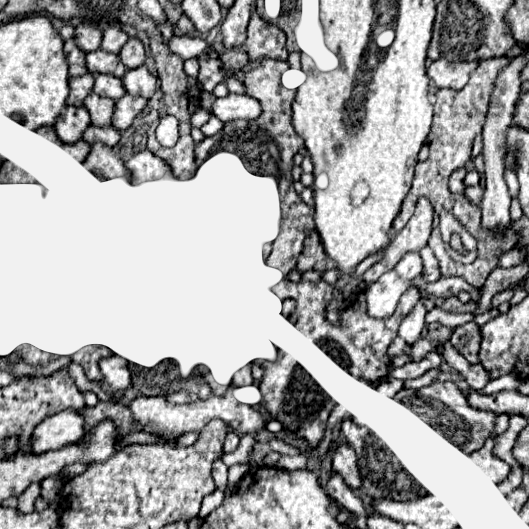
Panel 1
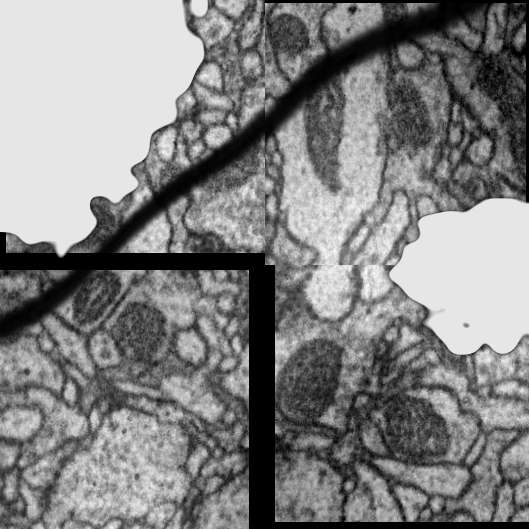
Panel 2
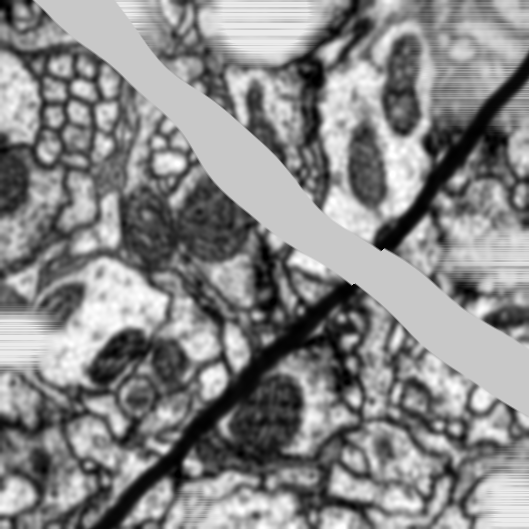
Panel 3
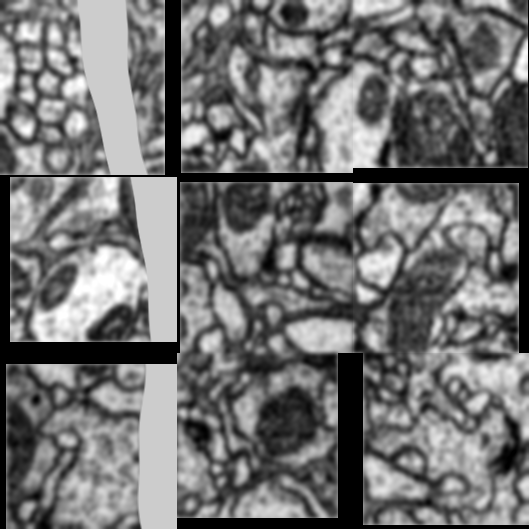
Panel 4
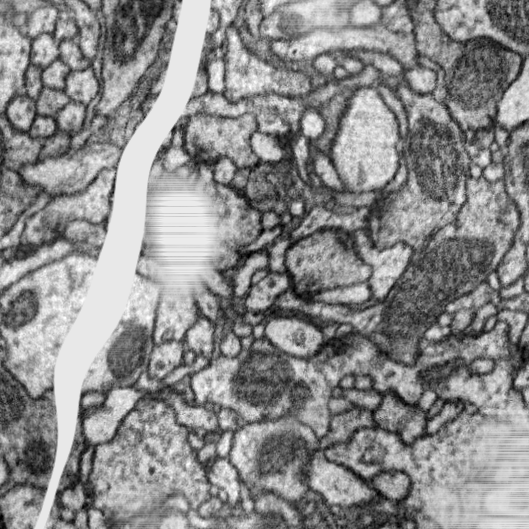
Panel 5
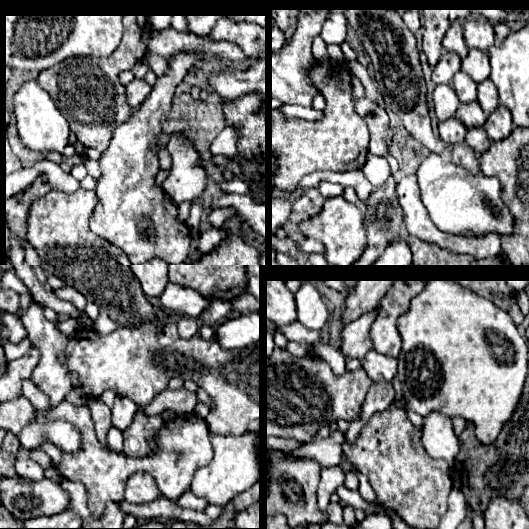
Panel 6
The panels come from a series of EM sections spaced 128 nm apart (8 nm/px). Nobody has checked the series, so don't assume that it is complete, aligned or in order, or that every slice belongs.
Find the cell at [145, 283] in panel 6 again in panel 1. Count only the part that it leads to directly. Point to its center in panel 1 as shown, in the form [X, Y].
[417, 232]

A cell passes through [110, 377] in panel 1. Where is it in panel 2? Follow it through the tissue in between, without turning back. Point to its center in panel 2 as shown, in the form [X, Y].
[106, 353]

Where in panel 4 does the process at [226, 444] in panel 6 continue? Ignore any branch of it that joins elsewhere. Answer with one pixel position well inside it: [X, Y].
[385, 483]

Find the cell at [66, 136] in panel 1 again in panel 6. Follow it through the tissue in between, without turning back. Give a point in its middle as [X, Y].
[498, 125]

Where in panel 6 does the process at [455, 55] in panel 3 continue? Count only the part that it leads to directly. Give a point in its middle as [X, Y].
[137, 91]

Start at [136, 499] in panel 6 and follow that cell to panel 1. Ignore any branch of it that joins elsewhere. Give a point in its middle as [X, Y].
[344, 462]

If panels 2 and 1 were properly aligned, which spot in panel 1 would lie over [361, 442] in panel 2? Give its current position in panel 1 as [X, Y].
[341, 476]

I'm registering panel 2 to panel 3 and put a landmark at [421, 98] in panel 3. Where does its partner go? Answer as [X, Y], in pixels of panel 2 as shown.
[364, 94]

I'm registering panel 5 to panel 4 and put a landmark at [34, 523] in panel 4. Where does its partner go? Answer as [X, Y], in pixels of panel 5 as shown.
[67, 511]

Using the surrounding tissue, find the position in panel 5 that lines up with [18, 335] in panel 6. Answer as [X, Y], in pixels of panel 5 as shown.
[518, 340]

